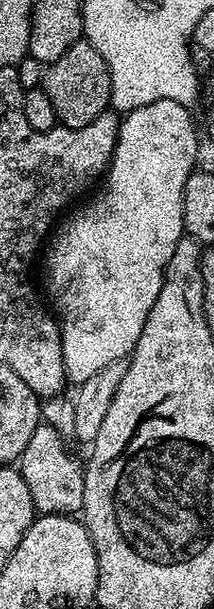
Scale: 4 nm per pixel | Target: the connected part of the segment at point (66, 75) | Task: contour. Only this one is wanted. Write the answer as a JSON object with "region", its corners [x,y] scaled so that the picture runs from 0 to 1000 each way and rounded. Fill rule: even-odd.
{"region":[[[388,62],[346,69],[271,102],[210,110],[196,143],[252,172],[266,199],[308,210],[379,210],[439,200],[439,194],[472,190],[509,176],[523,163],[514,115],[477,89],[458,89],[458,82]]]}

